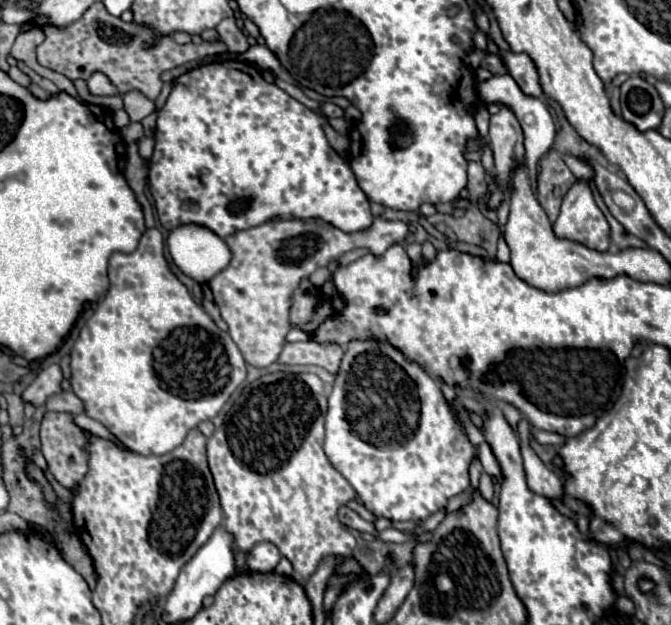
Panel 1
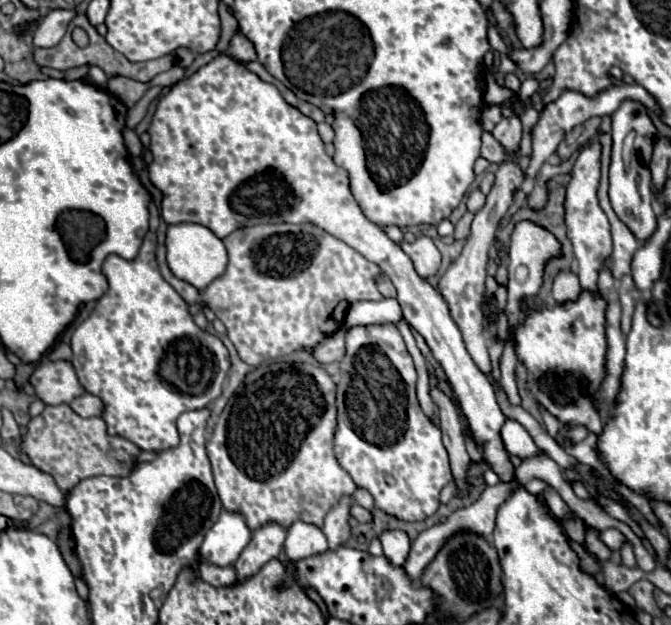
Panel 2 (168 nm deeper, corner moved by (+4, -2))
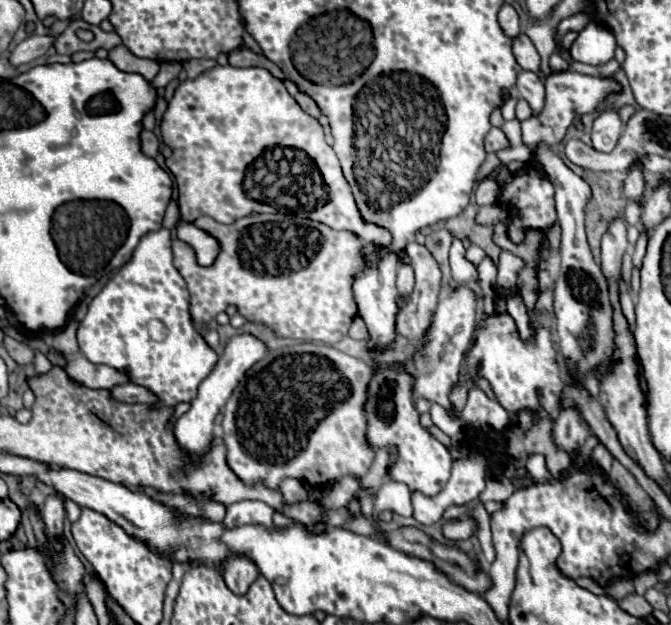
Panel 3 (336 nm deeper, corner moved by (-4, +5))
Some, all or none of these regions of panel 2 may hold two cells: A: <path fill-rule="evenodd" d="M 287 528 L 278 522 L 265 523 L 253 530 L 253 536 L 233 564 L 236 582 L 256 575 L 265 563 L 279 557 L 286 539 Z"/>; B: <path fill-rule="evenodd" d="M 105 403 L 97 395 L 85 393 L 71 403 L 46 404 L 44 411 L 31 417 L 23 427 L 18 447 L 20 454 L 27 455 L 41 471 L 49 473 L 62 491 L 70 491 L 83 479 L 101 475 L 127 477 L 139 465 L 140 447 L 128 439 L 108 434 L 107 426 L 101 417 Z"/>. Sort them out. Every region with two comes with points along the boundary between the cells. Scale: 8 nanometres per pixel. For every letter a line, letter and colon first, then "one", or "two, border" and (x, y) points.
A: one
B: two, border (69, 404), (73, 410), (82, 416), (100, 416)

